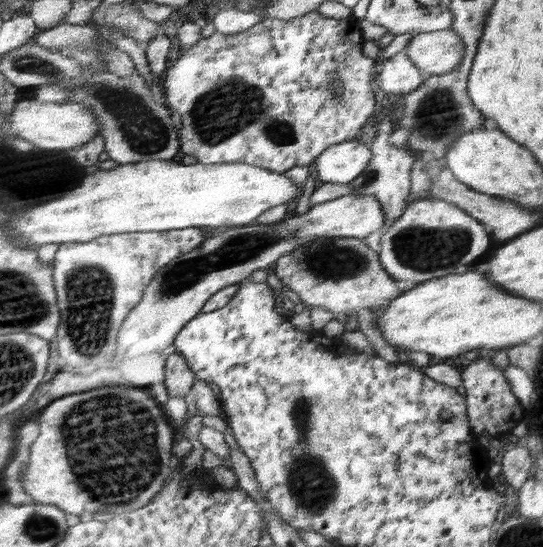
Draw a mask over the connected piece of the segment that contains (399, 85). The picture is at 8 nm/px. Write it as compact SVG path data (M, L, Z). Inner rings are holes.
M405 51L383 61L382 70L377 79L383 96L405 95L407 92L413 92L425 81L421 70L409 59Z

